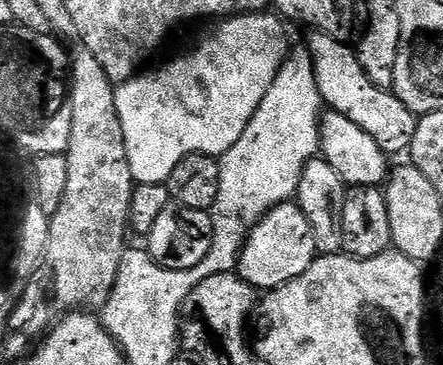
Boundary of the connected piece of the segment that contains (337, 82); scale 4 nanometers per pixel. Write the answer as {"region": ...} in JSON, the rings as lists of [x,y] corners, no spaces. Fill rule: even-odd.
{"region":[[[317,31],[309,34],[308,48],[314,56],[314,69],[318,75],[318,86],[322,91],[322,100],[333,112],[344,115],[360,127],[360,131],[368,131],[376,143],[388,155],[405,154],[412,143],[412,135],[416,135],[418,117],[409,109],[397,92],[382,89],[363,67],[357,52],[347,42],[332,39],[332,35]]]}

